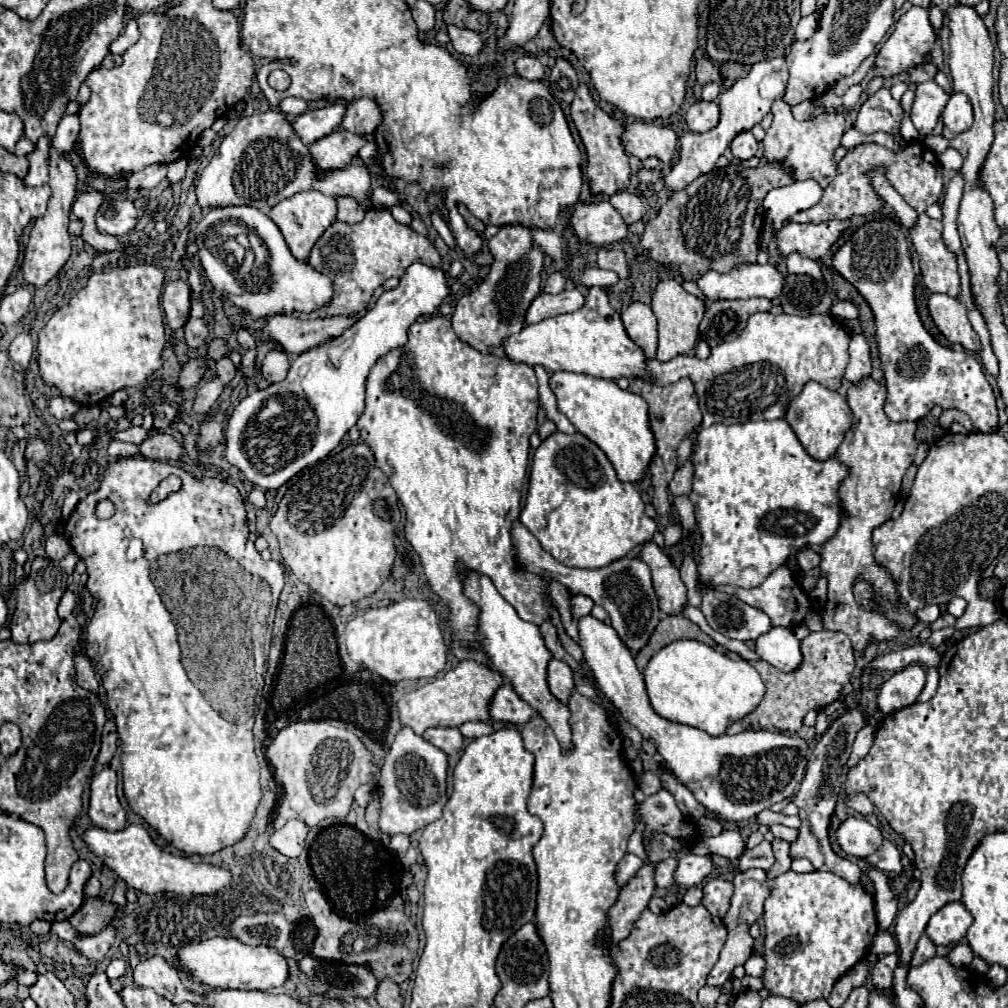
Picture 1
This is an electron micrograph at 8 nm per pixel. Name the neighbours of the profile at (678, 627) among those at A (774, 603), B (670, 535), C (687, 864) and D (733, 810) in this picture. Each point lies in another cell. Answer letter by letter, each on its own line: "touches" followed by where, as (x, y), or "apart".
A: apart
B: apart
C: apart
D: touches (636, 664)

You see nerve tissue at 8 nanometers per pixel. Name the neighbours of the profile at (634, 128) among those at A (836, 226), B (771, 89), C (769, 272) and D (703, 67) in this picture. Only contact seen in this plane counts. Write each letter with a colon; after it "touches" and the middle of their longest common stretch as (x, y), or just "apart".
A: apart
B: touches (678, 145)
C: apart
D: apart

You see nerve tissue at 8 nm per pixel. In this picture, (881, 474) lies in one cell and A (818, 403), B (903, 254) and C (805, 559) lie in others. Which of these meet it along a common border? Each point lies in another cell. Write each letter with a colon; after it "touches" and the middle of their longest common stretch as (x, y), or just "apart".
A: touches (850, 426)
B: touches (884, 410)
C: touches (820, 558)

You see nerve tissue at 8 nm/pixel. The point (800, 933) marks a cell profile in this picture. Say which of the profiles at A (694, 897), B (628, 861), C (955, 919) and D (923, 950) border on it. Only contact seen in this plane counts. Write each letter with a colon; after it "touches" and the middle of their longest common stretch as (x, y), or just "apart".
A: apart
B: apart
C: apart
D: apart

